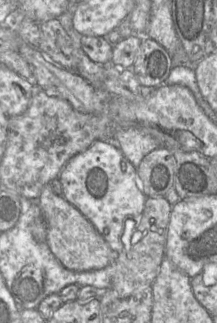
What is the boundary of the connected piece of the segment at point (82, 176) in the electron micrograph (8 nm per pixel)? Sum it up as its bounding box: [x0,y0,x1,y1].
[59,140,147,253]

